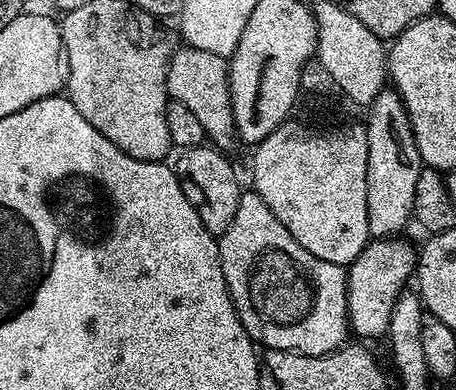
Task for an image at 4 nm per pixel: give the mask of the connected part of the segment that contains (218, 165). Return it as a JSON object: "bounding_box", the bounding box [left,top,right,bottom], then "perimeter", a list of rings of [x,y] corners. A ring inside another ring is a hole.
{"bounding_box":[177,145,241,237],"perimeter":[[[214,145],[188,147],[177,162],[179,184],[189,197],[189,205],[197,209],[197,217],[201,217],[201,225],[209,229],[216,237],[223,235],[229,225],[233,225],[233,213],[237,213],[237,201],[241,194],[239,179],[235,176],[235,167],[227,160],[228,156]]]}

